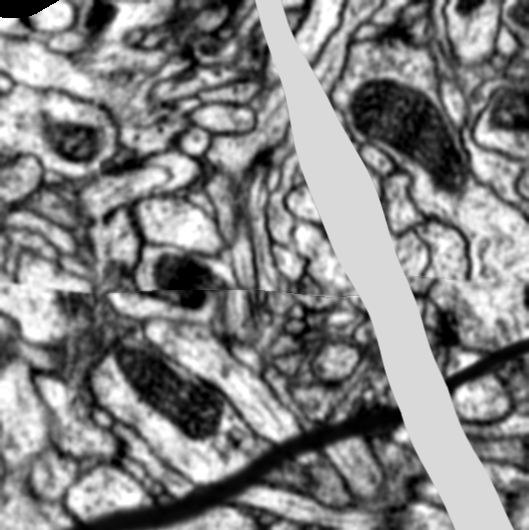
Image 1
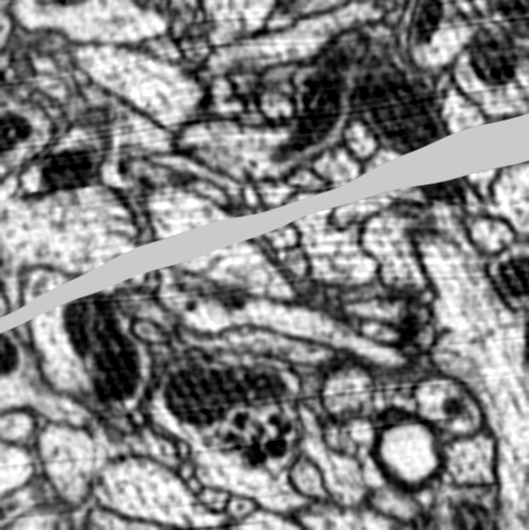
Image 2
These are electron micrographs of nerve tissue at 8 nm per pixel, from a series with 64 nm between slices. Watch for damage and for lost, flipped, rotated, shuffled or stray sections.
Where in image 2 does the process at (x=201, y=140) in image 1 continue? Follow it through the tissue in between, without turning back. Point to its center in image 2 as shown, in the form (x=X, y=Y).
(x=223, y=101)

